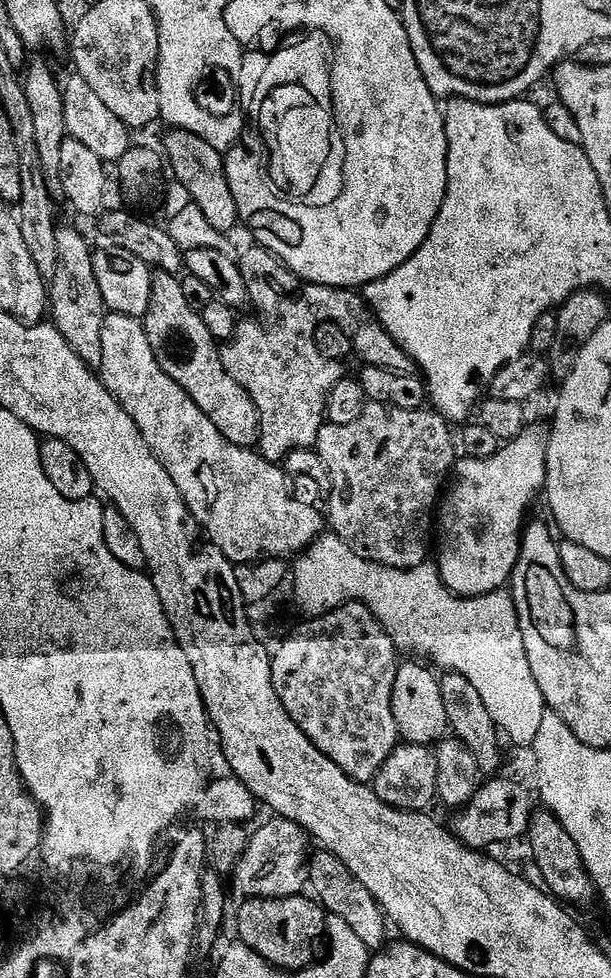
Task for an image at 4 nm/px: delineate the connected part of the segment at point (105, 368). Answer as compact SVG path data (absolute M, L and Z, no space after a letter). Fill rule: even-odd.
M108 314L102 326L102 362L98 375L106 390L116 396L116 401L134 418L142 438L150 446L152 453L162 462L162 466L170 474L174 486L182 494L186 506L192 511L207 539L233 565L250 564L265 558L292 558L311 546L325 531L326 520L316 508L311 508L304 500L299 500L288 485L290 476L279 463L272 463L251 447L243 448L228 441L219 432L218 427L202 414L202 410L158 366L154 358L154 350L150 346L150 338L146 338L143 323L137 317Z

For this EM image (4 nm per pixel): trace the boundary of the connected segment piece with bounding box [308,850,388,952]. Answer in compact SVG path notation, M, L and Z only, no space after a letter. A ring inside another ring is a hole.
M323 850L319 851L318 855L313 855L309 861L308 884L320 906L330 916L342 918L370 952L379 951L385 945L388 922L380 905L366 886L350 873L349 868L336 855Z

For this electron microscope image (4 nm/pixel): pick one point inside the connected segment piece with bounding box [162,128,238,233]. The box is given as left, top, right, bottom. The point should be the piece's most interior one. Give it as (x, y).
(198, 165)

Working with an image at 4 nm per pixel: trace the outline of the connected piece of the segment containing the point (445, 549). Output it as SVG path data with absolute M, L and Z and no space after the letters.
M528 426L515 440L509 440L501 446L493 457L481 460L457 459L454 465L454 479L438 508L438 567L442 582L455 596L485 596L501 591L511 581L520 557L520 537L524 535L526 521L529 519L528 507L535 502L536 495L544 492L547 457L548 436L545 429L543 432L540 428Z

